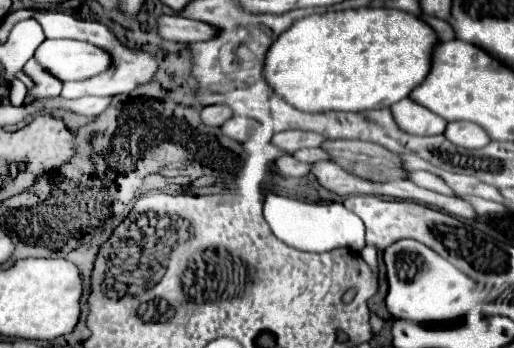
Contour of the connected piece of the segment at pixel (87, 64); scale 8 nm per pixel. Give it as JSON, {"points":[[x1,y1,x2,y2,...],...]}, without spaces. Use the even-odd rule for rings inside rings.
{"points":[[44,40,36,58,62,82,92,78,112,66,112,56,106,50,80,40]]}

